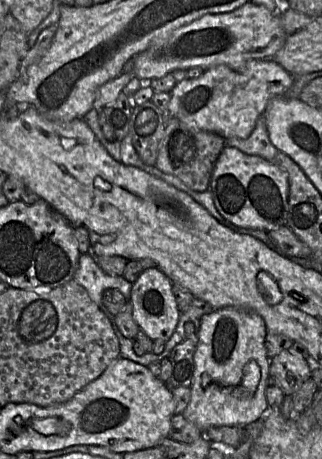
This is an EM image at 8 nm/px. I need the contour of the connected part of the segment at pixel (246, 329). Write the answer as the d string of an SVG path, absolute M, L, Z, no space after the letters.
M225 307L204 315L198 330L190 402L183 416L202 432L214 426L245 426L267 409L270 359L265 350L267 328L257 313Z

